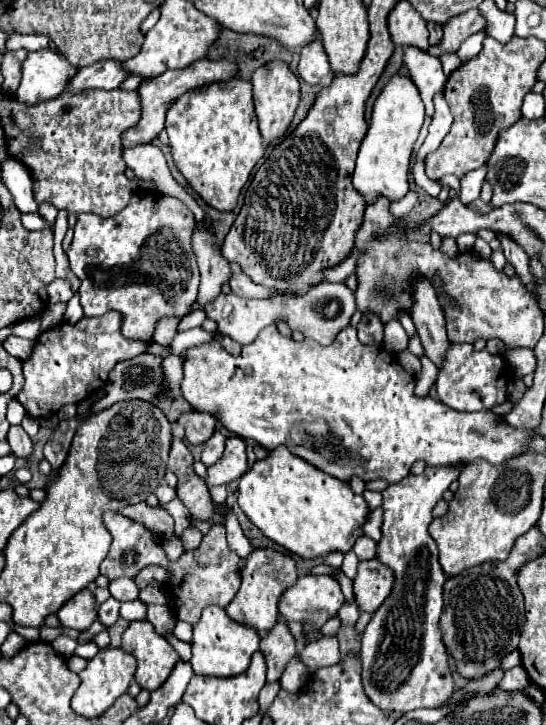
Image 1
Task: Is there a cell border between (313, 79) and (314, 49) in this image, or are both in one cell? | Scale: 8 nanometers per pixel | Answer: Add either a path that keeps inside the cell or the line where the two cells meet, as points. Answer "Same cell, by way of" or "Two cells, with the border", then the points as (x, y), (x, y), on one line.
Same cell, by way of (308, 77)

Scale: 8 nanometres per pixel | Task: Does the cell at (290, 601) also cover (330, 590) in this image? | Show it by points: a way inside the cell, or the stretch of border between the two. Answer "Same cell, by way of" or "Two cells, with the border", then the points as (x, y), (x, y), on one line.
Same cell, by way of (324, 585)

